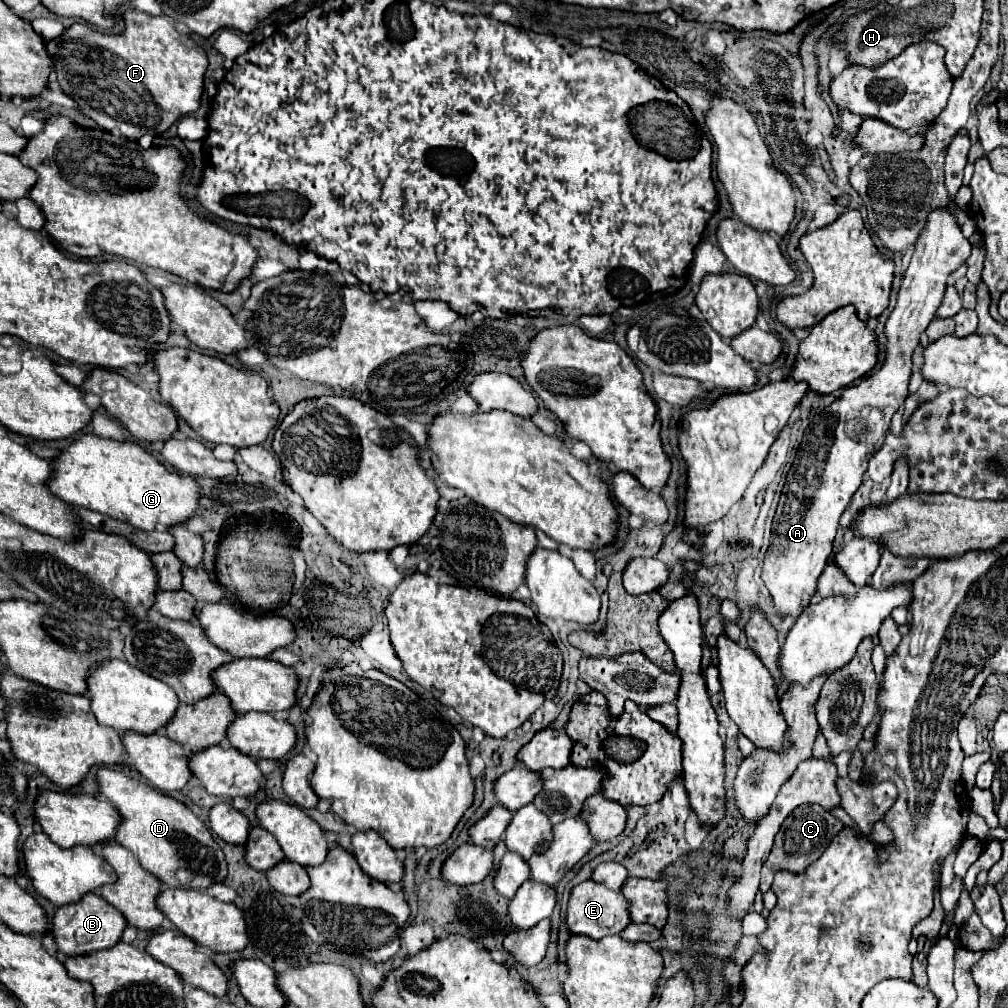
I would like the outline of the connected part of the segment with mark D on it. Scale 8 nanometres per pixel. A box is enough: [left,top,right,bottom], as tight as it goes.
[97,766,227,890]

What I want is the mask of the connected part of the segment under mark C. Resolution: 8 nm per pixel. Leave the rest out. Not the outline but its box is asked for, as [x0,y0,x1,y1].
[761,804,843,892]

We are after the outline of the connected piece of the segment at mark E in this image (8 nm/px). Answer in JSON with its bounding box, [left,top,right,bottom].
[565,880,629,940]

